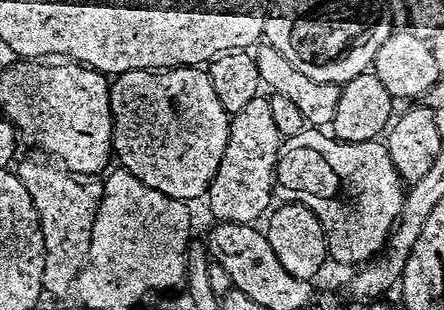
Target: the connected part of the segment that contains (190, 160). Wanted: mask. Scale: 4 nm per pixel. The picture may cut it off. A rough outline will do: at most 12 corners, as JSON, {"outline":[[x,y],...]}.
{"outline":[[197,65],[128,71],[109,89],[112,154],[192,201],[229,112]]}

